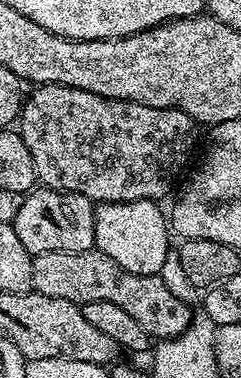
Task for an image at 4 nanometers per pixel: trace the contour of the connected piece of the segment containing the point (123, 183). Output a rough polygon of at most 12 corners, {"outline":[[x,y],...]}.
{"outline":[[43,83],[16,120],[38,183],[161,201],[183,111]]}

